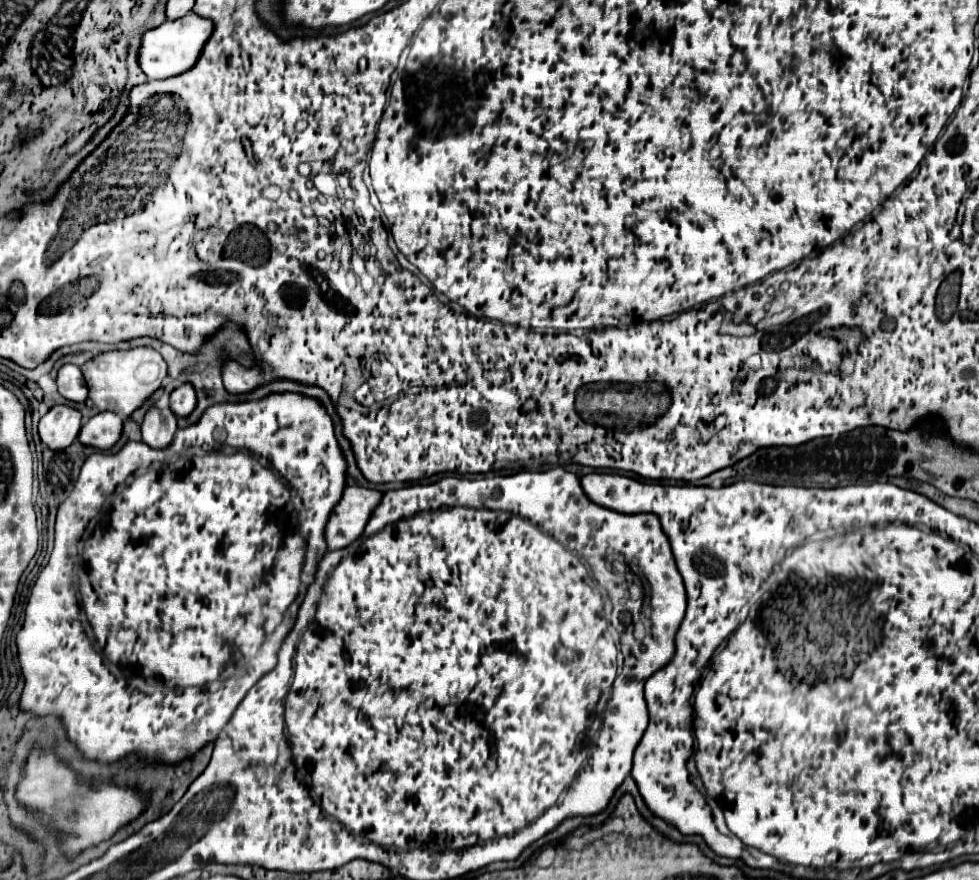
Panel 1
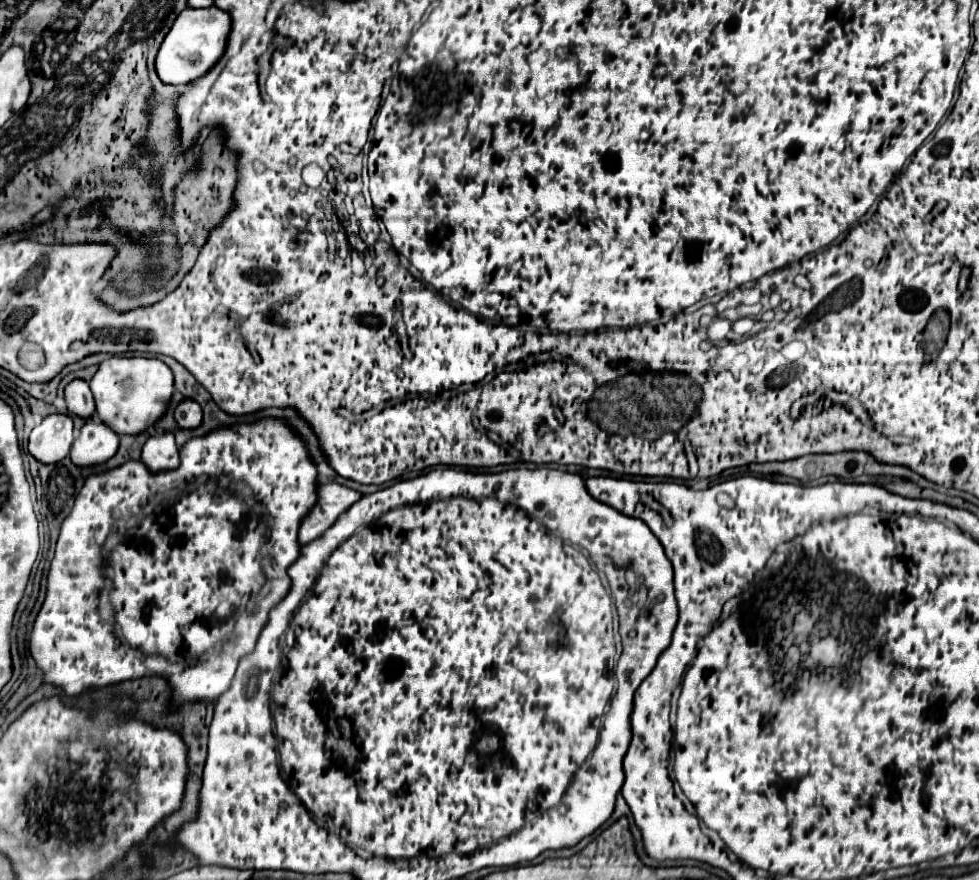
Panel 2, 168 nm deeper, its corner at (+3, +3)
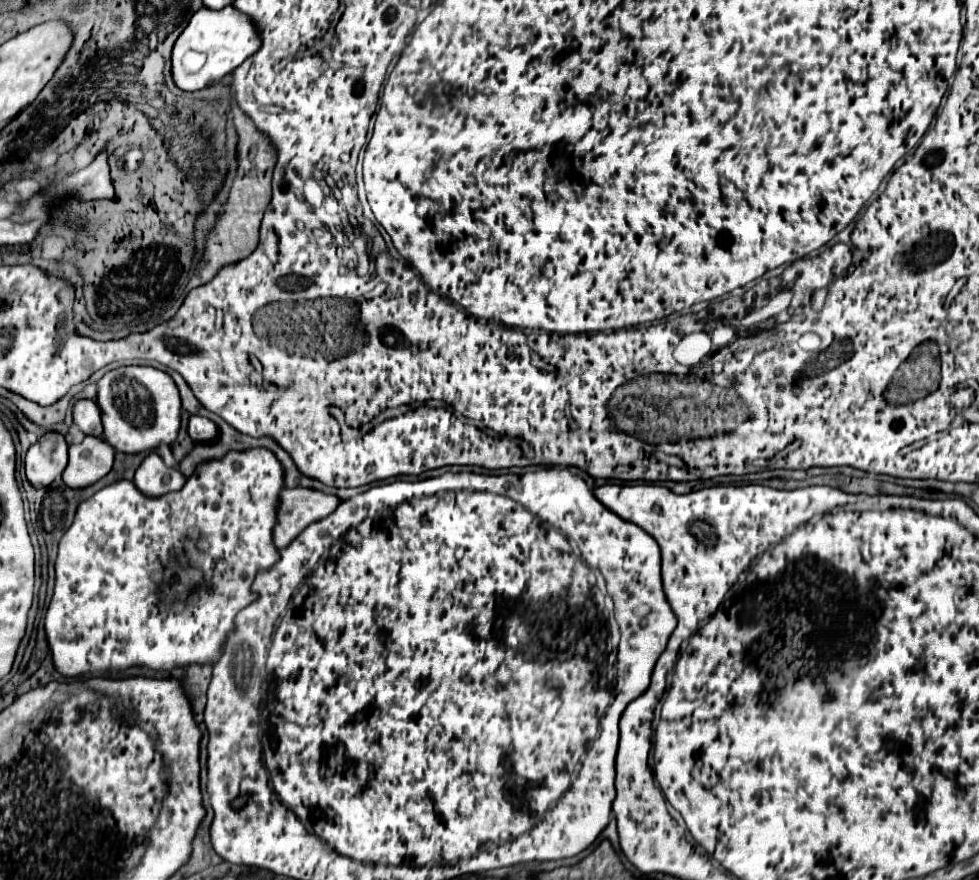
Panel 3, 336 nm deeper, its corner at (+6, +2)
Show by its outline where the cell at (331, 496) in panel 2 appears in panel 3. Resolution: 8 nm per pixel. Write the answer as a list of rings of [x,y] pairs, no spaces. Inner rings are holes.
[[[284,489],[280,495],[278,523],[274,527],[276,547],[288,547],[310,523],[328,517],[338,505],[340,499],[336,495],[328,495],[316,489]]]

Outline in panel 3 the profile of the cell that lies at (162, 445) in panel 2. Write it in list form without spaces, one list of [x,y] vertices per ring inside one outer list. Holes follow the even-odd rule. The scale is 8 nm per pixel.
[[[154,451],[150,455],[146,455],[146,459],[136,469],[136,477],[134,477],[136,487],[144,495],[150,495],[150,497],[178,491],[178,489],[182,489],[184,481],[186,481],[186,477],[176,467],[168,467],[160,459],[160,455]]]

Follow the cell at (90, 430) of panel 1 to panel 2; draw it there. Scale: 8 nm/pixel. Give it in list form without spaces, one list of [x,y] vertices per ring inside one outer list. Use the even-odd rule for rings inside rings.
[[[87,422],[81,428],[81,436],[73,442],[71,460],[79,468],[99,466],[105,464],[109,458],[115,456],[119,448],[119,436],[109,432],[101,422]]]

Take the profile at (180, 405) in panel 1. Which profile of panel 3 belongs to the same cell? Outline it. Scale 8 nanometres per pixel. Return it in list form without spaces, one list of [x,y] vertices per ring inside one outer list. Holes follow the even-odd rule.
[[[190,417],[188,419],[188,435],[196,443],[204,443],[216,435],[216,425],[206,417]]]

